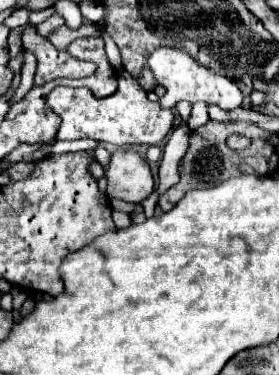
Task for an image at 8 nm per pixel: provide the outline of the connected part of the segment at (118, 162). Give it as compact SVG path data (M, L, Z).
M115 151L105 171L109 181L107 197L141 203L153 191L153 177L147 161L135 151Z

